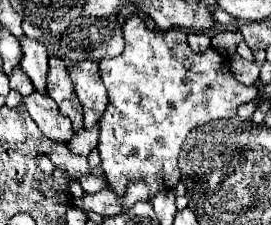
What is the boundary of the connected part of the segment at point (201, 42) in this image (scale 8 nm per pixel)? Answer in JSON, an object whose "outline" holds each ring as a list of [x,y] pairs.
{"outline":[[[190,32],[190,34],[188,34],[188,46],[190,46],[194,52],[208,50],[208,48],[210,48],[210,36],[208,36],[208,34]]]}

